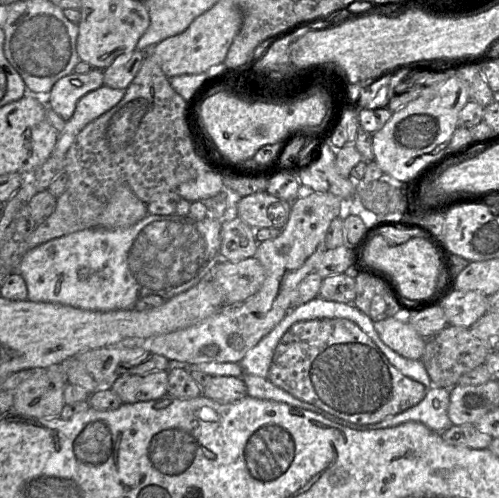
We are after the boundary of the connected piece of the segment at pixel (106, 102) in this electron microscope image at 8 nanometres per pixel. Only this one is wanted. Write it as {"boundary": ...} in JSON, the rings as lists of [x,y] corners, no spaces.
{"boundary":[[[106,85],[84,95],[76,105],[73,116],[66,121],[58,135],[53,157],[65,158],[78,134],[90,122],[114,108],[125,96],[126,89],[114,89]]]}

